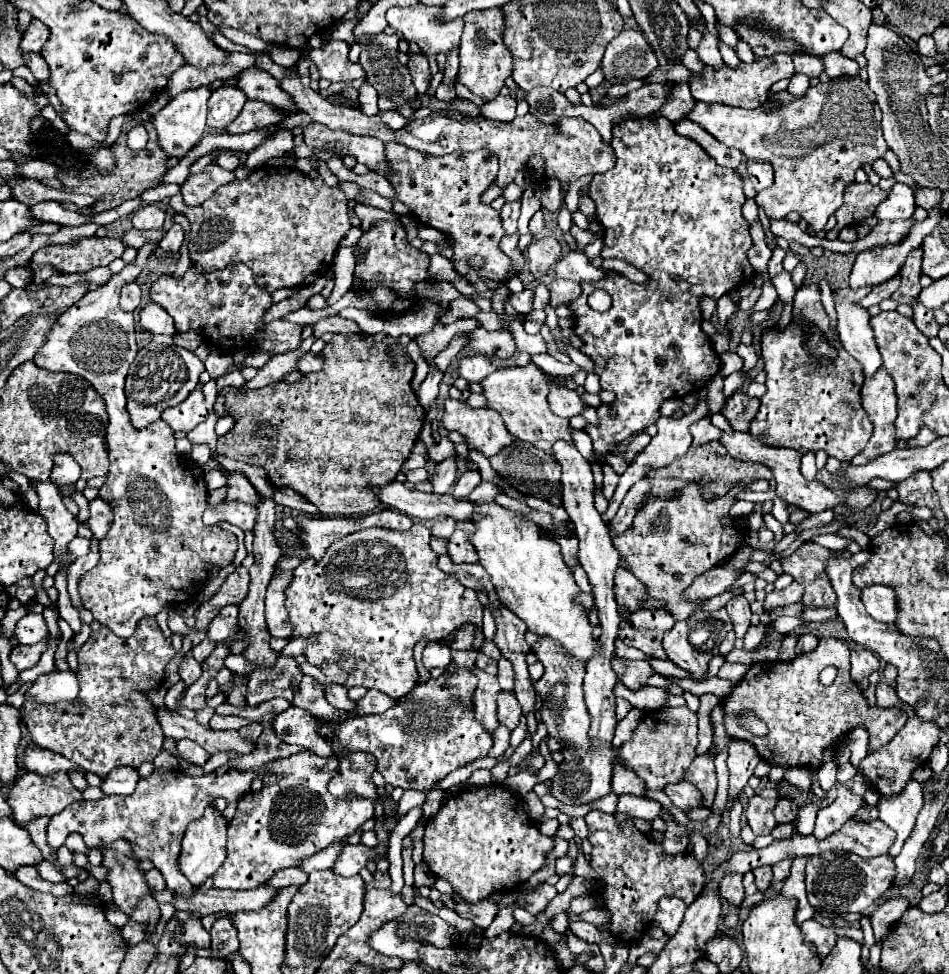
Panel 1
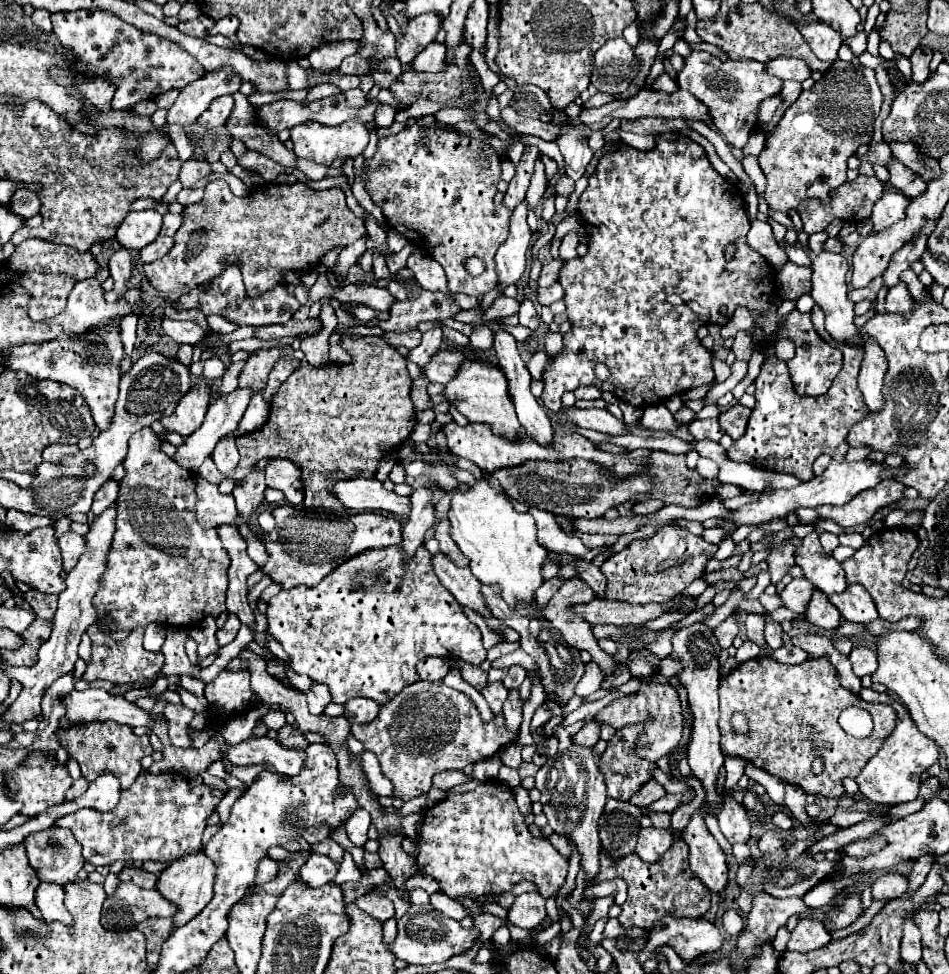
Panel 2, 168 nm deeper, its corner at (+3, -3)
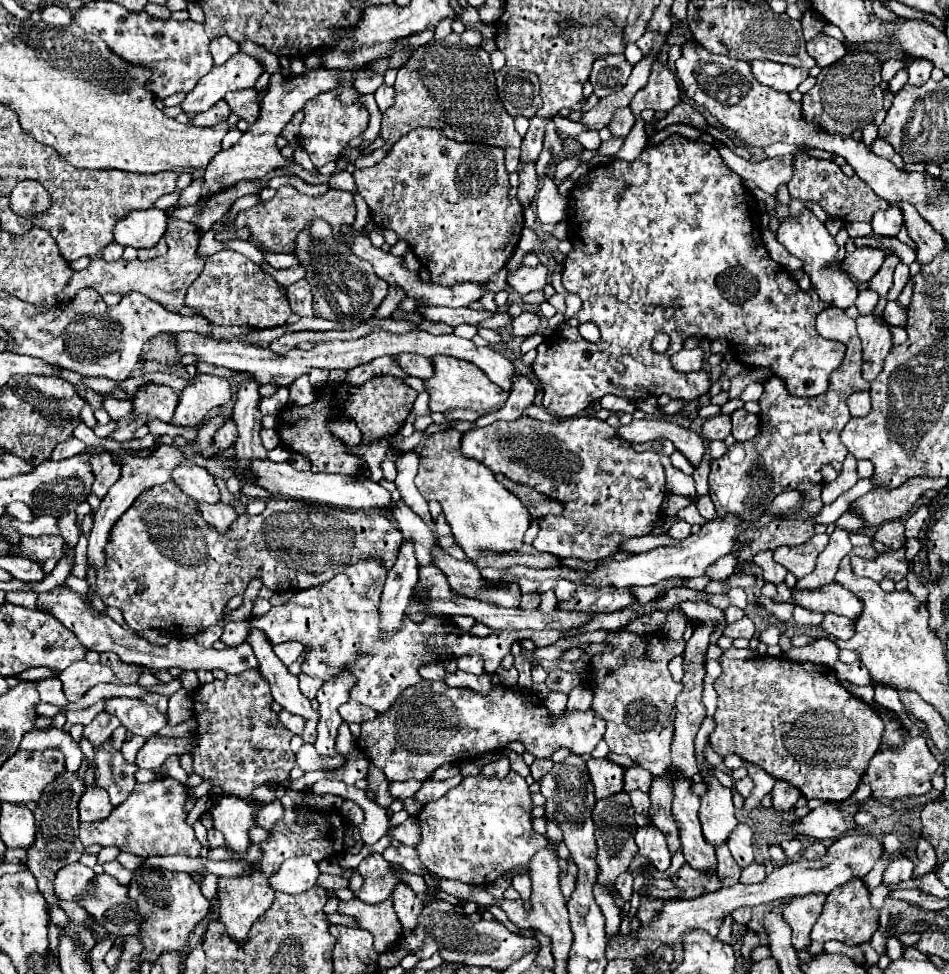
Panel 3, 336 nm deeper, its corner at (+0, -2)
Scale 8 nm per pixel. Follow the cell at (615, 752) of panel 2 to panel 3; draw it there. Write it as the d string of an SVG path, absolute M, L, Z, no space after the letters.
M590 758L588 760L590 778L594 782L596 798L608 798L612 794L618 794L624 788L624 766L618 766L616 762L608 758Z

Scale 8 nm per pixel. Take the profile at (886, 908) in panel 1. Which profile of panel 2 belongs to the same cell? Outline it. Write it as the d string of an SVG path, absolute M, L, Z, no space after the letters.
M897 871L883 873L873 881L873 899L877 899L877 901L889 903L889 901L901 897L905 891L907 891L907 877Z

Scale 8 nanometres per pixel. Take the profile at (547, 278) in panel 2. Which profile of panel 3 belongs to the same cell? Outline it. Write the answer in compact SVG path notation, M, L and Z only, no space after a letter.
M538 264L536 268L520 266L514 274L508 276L508 284L522 296L532 290L542 290L548 284L548 268L542 264Z

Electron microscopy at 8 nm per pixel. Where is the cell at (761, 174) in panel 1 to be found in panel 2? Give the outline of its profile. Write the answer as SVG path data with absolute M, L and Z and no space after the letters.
M759 129L757 135L751 135L751 137L749 137L749 147L743 151L743 155L759 155L761 149L763 149L763 143L765 143L765 135L763 135L763 131Z

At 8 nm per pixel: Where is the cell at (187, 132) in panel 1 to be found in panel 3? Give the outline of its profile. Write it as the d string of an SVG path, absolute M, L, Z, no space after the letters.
M240 52L232 56L226 64L214 66L206 76L202 76L194 86L194 90L188 92L186 100L182 102L182 110L186 114L206 112L228 92L252 88L262 72L264 72L262 66L252 56Z

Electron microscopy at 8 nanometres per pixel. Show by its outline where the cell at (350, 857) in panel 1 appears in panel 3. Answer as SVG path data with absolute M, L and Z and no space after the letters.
M298 856L298 858L286 860L284 866L280 866L280 870L276 874L272 874L270 884L278 892L300 894L300 892L316 886L318 876L320 876L318 862L314 862L308 856Z

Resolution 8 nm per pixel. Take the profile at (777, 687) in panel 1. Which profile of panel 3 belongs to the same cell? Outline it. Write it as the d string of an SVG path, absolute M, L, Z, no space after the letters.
M754 656L748 660L720 658L724 672L716 678L714 690L718 694L718 710L714 714L716 728L712 732L714 752L738 754L750 764L758 764L774 778L796 786L808 800L820 798L828 802L842 802L852 796L870 758L880 746L884 722L876 710L852 696L828 666L800 664L788 658Z

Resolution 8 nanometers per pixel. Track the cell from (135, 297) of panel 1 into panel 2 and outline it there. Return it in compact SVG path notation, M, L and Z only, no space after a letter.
M125 249L115 251L109 257L109 271L115 279L115 291L123 291L127 279L131 277L131 255Z

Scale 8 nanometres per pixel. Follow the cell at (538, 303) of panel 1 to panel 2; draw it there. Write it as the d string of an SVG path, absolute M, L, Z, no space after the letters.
M523 301L519 307L519 323L531 331L539 329L539 319L537 319L537 311L533 307L531 301Z

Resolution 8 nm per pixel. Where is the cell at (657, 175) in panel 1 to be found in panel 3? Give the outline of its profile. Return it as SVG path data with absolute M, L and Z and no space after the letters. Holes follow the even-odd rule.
M672 134L668 136L662 144L652 146L652 148L644 148L642 156L634 162L624 162L624 160L614 160L610 164L604 164L596 170L590 170L586 176L582 176L578 180L578 184L574 186L574 190L570 192L570 242L574 246L574 250L566 256L564 260L564 270L562 270L562 284L568 292L578 294L582 298L582 308L576 316L572 316L568 322L565 322L554 332L554 336L546 338L544 342L544 352L540 352L538 348L538 356L532 364L532 370L536 372L536 376L540 378L540 382L544 384L544 408L548 412L556 412L556 416L576 416L582 410L588 407L588 404L604 394L614 394L614 396L622 396L628 398L632 402L640 402L646 400L646 396L662 396L668 394L671 399L684 398L684 400L696 400L703 394L707 393L711 387L711 383L707 374L703 371L682 373L676 372L670 364L670 356L678 350L684 348L684 340L690 336L710 336L714 338L726 338L732 344L732 350L736 354L736 360L740 364L746 366L768 366L772 368L772 372L776 376L780 376L786 382L786 388L790 390L790 394L794 396L820 396L828 392L828 384L830 384L830 376L834 370L838 370L838 366L844 360L844 344L840 342L830 342L824 340L816 328L816 316L826 308L826 304L818 298L816 290L808 290L802 292L798 288L798 284L786 274L786 270L782 266L778 266L776 262L772 262L772 258L768 256L768 252L764 250L764 242L760 238L760 208L756 198L750 194L748 188L744 188L740 184L740 178L736 172L732 172L722 156L718 154L718 150L712 144L704 144L704 142L692 142L680 134ZM578 322L594 322L600 328L600 342L592 344L588 340L584 340L578 330ZM658 332L664 332L670 336L670 346L664 354L658 354L652 350L652 340Z

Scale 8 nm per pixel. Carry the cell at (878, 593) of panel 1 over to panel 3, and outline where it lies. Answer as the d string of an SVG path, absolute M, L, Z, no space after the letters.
M836 582L822 586L818 590L794 592L794 604L822 614L832 612L838 616L846 616L850 620L856 620L864 612L864 604L860 604L860 598L856 598L856 594L852 594L848 588Z

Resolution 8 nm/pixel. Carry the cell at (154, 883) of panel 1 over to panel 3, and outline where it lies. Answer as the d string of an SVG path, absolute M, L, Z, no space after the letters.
M114 860L114 862L106 862L106 864L104 864L104 872L110 874L110 876L114 876L120 884L130 884L130 880L132 880L132 876L134 876L132 870L124 868L124 866L118 864L116 860Z

